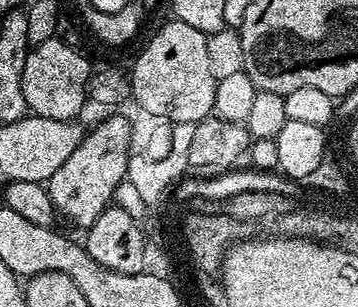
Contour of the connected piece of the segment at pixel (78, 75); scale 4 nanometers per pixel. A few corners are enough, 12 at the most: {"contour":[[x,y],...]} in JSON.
{"contour":[[56,36],[28,49],[21,92],[34,117],[70,122],[93,63]]}

